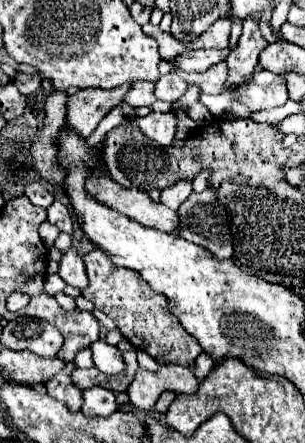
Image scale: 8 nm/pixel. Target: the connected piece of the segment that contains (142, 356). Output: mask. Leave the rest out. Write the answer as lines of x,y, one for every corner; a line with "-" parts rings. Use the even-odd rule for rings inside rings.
137,350
137,360
140,367
145,367
148,371
156,372
159,365
147,352
144,350

